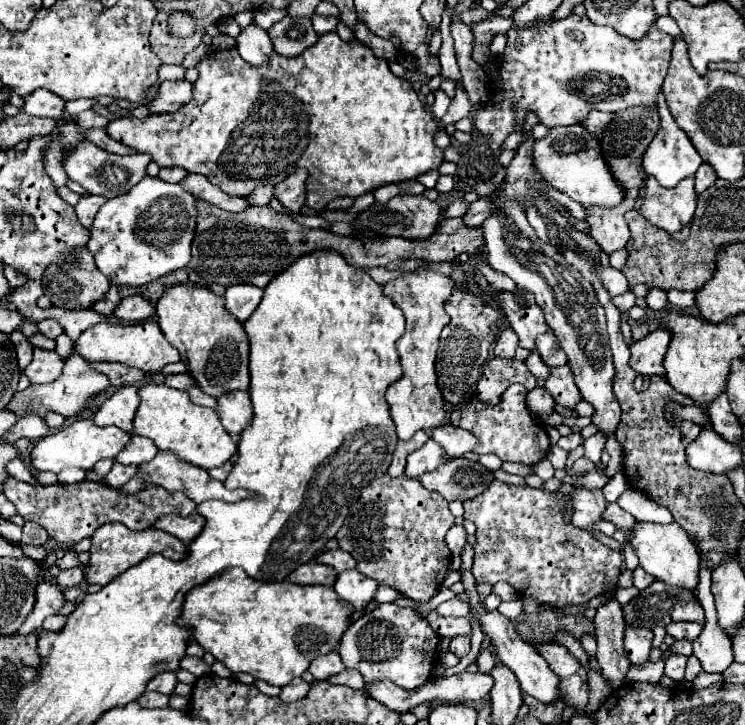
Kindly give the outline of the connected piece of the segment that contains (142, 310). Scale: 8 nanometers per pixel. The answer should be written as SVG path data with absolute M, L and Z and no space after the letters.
M132 295L132 297L124 297L120 301L120 307L116 307L116 311L112 311L112 315L126 323L140 323L154 315L154 307L140 295Z

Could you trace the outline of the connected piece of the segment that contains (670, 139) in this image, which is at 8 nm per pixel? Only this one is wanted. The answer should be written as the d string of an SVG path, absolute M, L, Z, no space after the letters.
M660 91L660 99L658 99L658 113L660 113L660 131L656 133L654 141L650 143L648 151L644 153L644 161L642 167L648 175L656 177L656 181L664 187L676 187L684 177L690 177L698 171L698 167L702 165L702 159L698 155L698 151L692 147L688 135L684 135L684 131L680 131L680 127L676 127L676 121L672 119L668 105L664 101L664 93Z

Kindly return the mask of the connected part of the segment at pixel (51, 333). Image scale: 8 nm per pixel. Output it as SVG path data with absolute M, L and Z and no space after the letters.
M44 319L44 321L38 323L38 327L40 327L40 331L42 331L46 337L50 337L50 339L56 339L58 335L66 333L66 331L62 329L62 325L60 325L58 321L54 321L54 319Z

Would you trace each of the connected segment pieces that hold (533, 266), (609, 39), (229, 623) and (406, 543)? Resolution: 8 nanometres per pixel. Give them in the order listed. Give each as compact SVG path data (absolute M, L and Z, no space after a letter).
M500 189L490 193L488 199L492 203L492 215L482 223L488 265L498 273L508 275L518 287L524 287L536 295L536 303L540 303L548 327L554 331L560 347L568 355L568 365L572 367L580 395L594 407L592 423L608 435L605 450L610 460L605 473L611 478L619 472L622 447L614 435L620 423L620 405L612 391L614 363L606 333L604 309L588 279L584 279L572 265L568 265L564 255L554 245L538 239L536 231L530 227L524 215L522 205L516 199L508 199Z
M568 15L568 19L552 19L540 27L520 29L512 25L506 35L506 49L502 53L502 59L496 61L500 81L498 77L488 79L488 87L492 87L492 99L488 99L484 107L476 107L472 117L476 131L486 139L488 147L496 155L500 153L500 145L508 139L512 131L524 129L524 119L528 113L534 113L542 125L552 129L558 125L576 125L592 109L622 111L632 105L656 105L656 95L668 71L672 51L672 39L656 25L652 25L648 35L644 35L642 39L628 39L624 35L618 35L612 27L598 27L586 17L578 15Z
M240 567L226 569L222 575L212 577L208 583L194 587L184 601L180 623L192 627L194 639L222 661L232 673L250 673L256 679L262 679L270 685L284 687L294 677L300 677L312 659L336 651L344 631L352 623L352 607L336 599L336 591L324 585L294 585L288 581L282 583L262 583L248 577Z
M384 473L364 487L336 539L338 547L356 559L360 573L396 589L414 603L426 603L448 573L450 549L444 535L452 525L454 515L440 493L428 491L418 479L408 479L406 475L392 479Z

